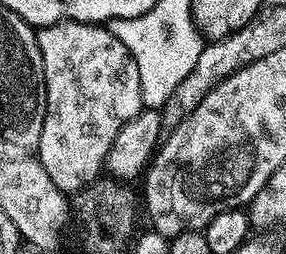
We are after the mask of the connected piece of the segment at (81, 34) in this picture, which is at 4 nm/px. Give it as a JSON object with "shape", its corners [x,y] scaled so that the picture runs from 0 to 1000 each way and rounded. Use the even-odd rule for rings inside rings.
{"shape":[[[210,83],[189,98],[140,102],[126,118],[126,134],[136,201],[150,217],[150,280],[157,283],[157,339],[164,343],[164,421],[157,425],[157,465],[150,469],[150,531],[136,531],[122,614],[140,634],[150,673],[164,673],[164,689],[178,689],[178,720],[192,720],[192,736],[206,736],[213,760],[252,768],[301,744],[301,736],[357,693],[367,665],[367,630],[402,563],[402,531],[416,531],[416,516],[448,476],[472,469],[493,449],[500,417],[493,409],[493,346],[486,343],[486,264],[472,264],[472,232],[458,217],[458,201],[444,201],[444,185],[430,185],[430,169],[416,169],[416,154],[402,154],[402,138],[388,138],[381,110],[353,91]]]}

